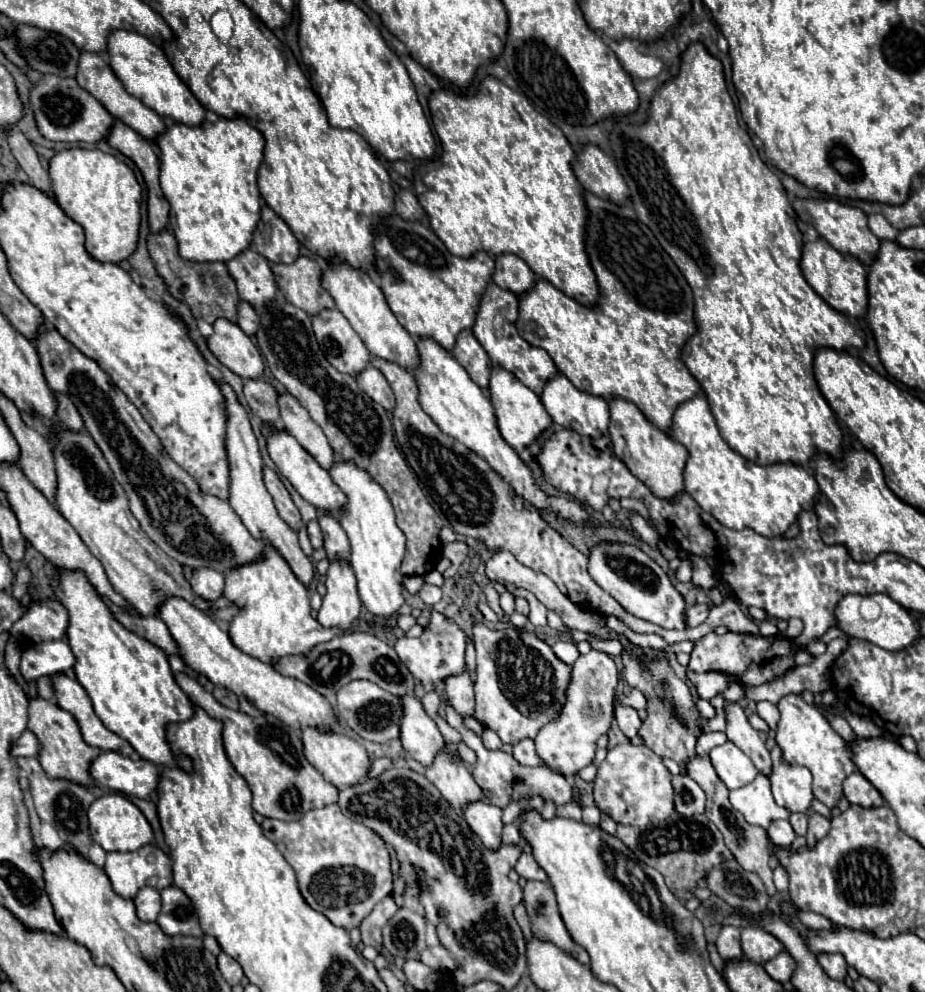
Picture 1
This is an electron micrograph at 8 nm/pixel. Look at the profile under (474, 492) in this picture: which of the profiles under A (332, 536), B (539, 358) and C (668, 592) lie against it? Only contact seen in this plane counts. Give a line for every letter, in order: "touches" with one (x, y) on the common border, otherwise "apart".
A: apart
B: apart
C: touches (622, 606)

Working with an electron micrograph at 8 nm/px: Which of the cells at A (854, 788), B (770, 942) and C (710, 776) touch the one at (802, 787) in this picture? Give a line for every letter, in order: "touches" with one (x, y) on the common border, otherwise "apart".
A: apart
B: apart
C: apart

